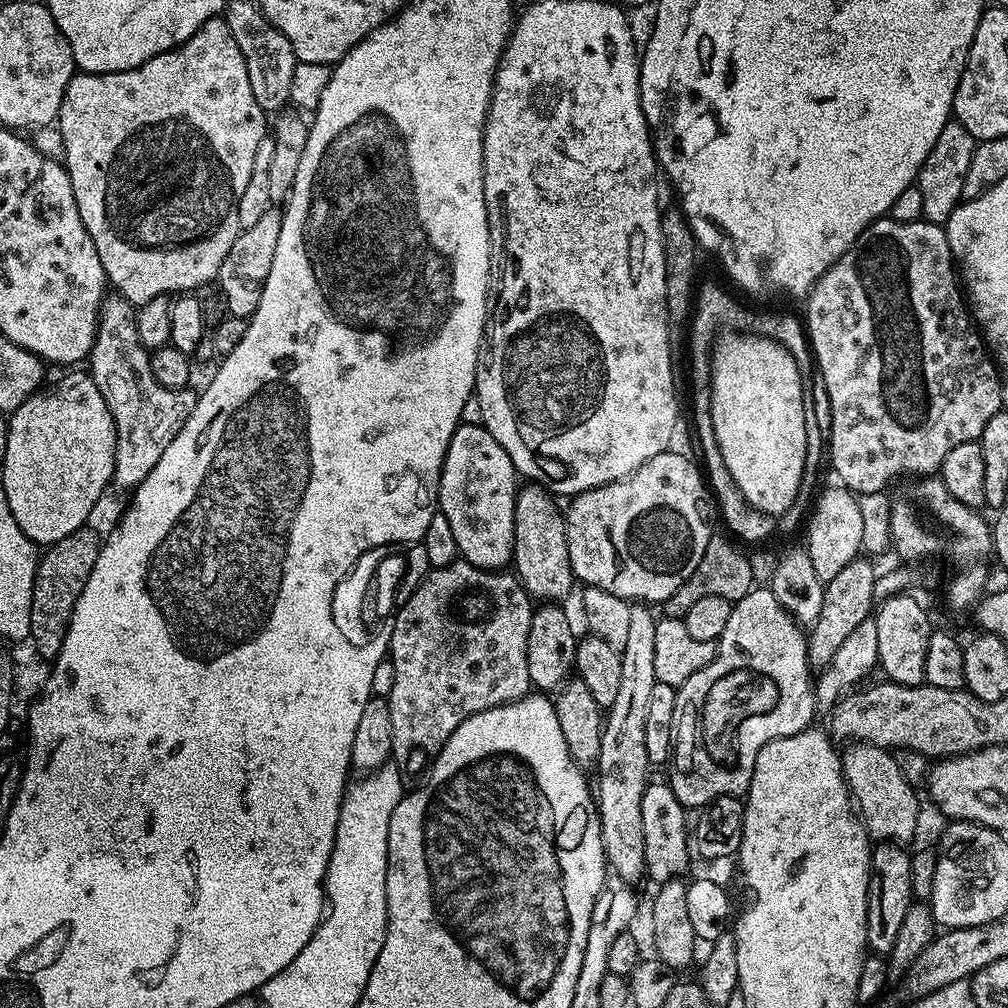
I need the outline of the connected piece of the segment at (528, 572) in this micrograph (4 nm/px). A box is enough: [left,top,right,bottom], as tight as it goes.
[512,482,574,602]

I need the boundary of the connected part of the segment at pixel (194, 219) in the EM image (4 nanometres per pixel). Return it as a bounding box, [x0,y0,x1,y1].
[58,18,270,306]

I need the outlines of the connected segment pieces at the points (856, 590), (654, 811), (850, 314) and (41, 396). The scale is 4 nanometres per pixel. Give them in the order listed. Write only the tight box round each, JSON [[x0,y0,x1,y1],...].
[[807,558,878,670],[642,782,690,885],[806,218,1002,493],[2,370,116,546]]

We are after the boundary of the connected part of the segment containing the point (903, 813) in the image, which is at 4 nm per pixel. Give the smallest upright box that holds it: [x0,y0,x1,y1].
[842,742,920,842]

